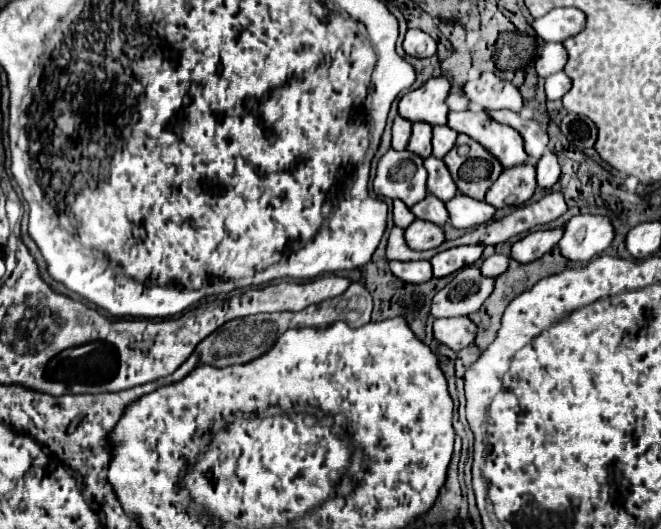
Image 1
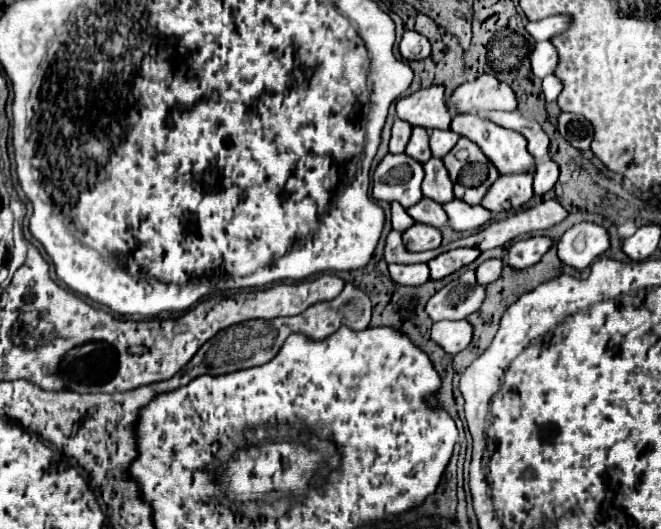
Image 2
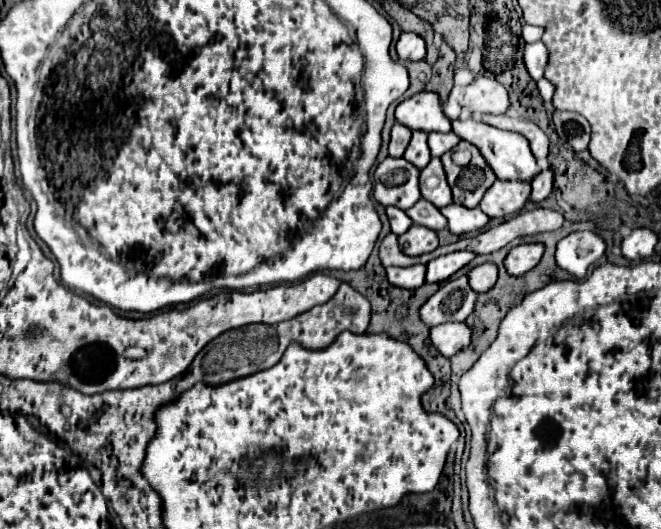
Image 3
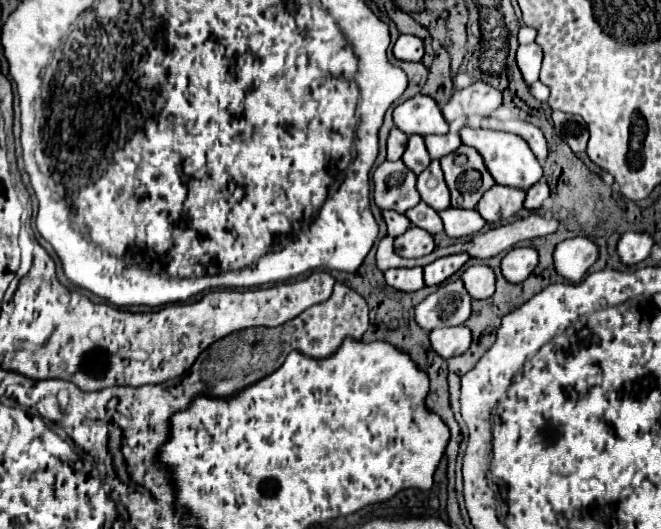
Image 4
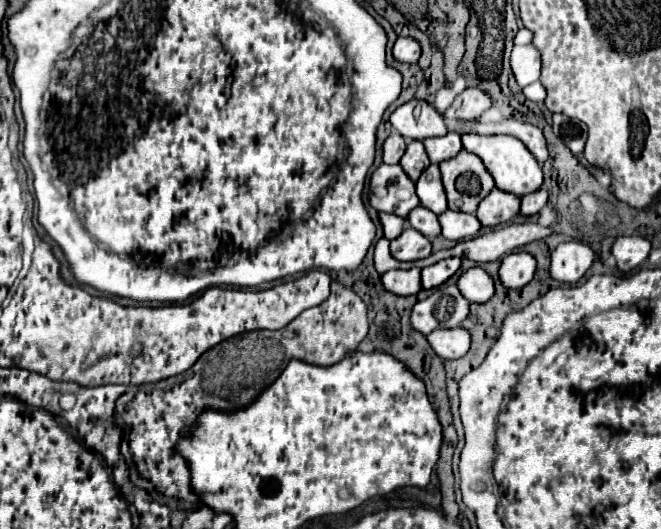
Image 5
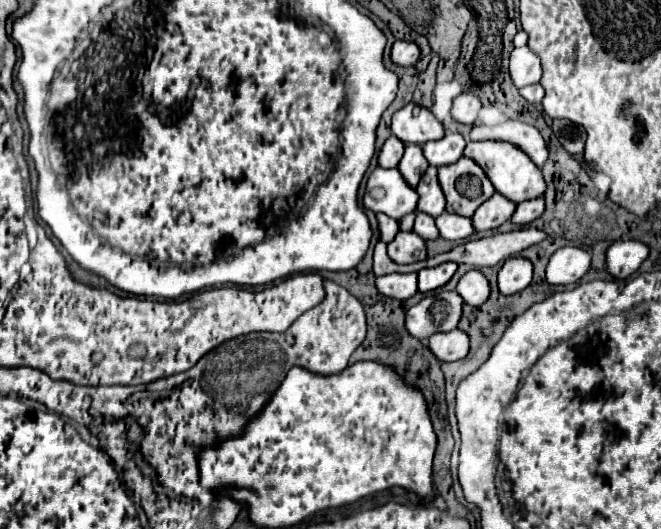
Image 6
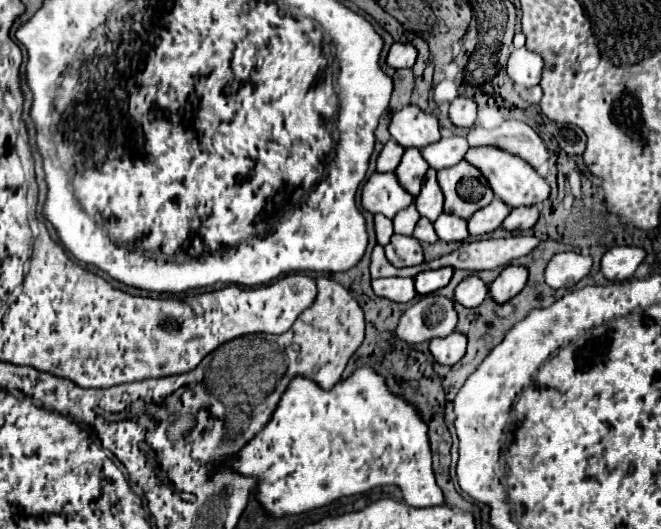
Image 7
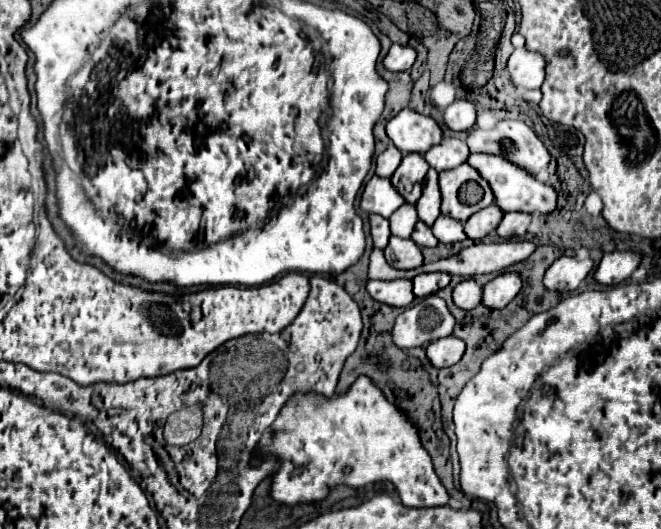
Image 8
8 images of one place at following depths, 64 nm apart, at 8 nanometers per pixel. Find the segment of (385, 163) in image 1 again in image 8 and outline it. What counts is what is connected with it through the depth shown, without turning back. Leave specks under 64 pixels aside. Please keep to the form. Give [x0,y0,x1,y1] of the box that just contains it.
[360,176,406,218]

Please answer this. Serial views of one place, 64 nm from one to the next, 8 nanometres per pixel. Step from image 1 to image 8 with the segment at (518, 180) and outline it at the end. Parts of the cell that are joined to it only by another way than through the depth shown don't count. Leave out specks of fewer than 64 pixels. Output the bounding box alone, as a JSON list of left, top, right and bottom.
[464,204,504,240]

